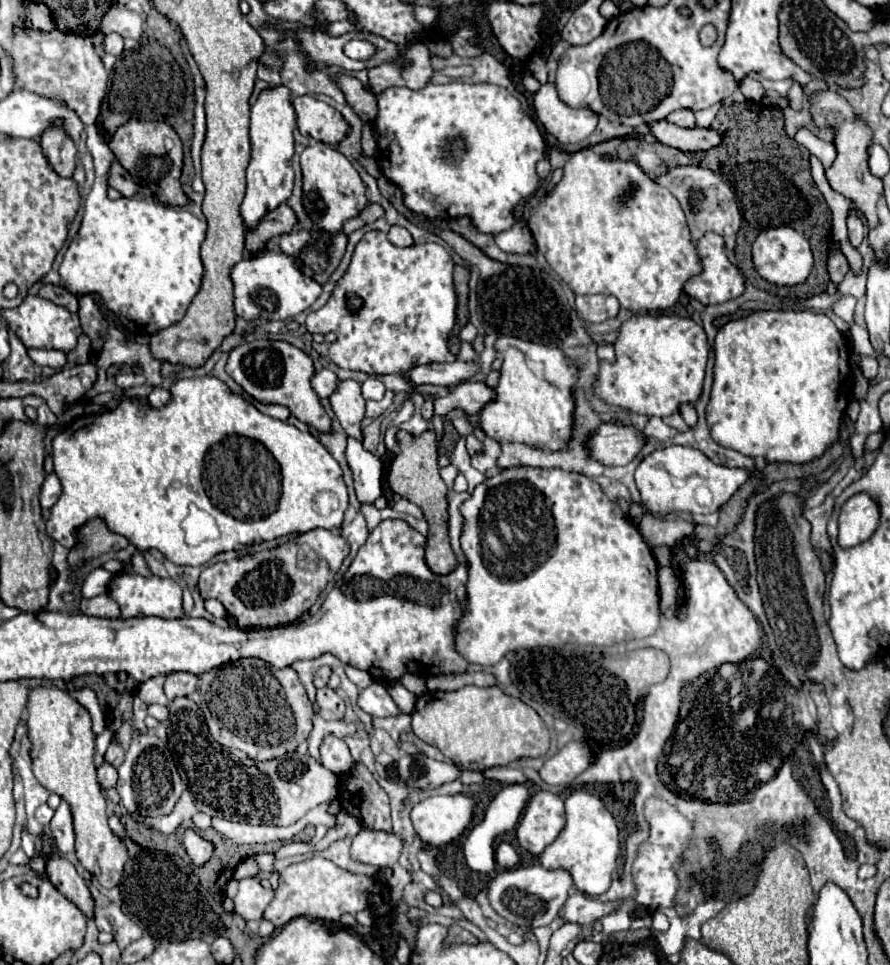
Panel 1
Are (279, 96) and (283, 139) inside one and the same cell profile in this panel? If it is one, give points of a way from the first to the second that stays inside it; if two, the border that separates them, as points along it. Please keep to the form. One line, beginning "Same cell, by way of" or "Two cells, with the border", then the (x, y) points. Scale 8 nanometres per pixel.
Same cell, by way of (285, 135)

